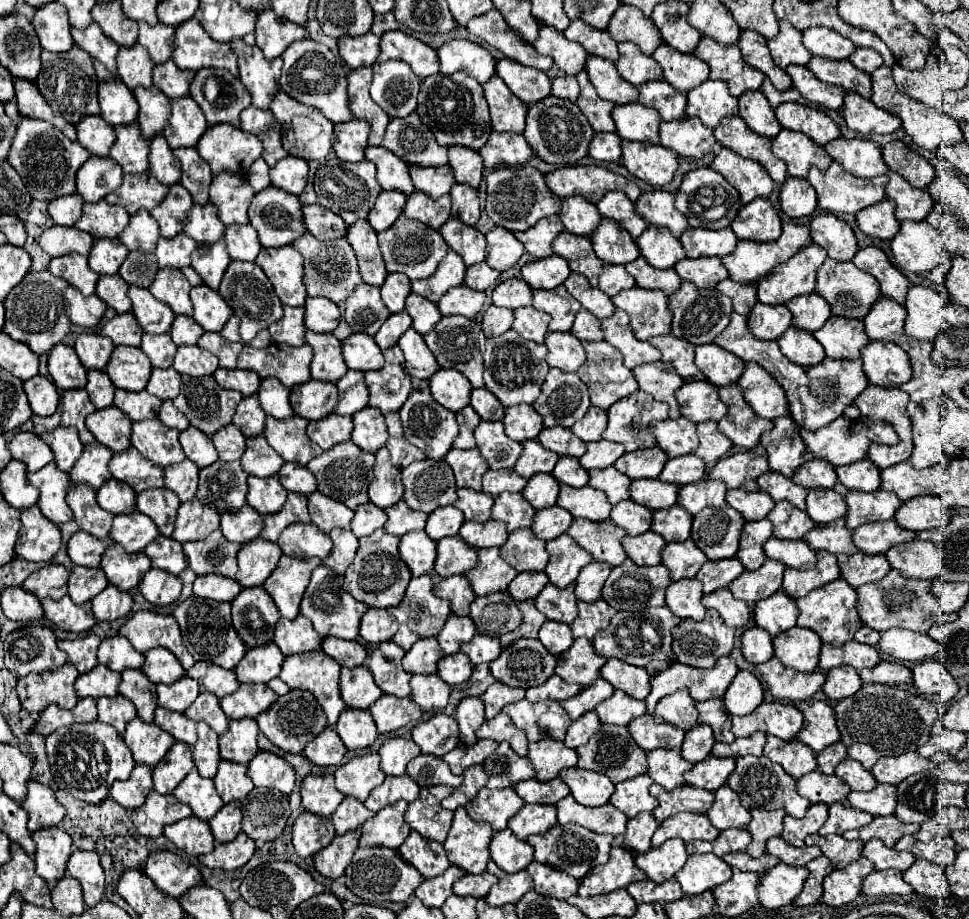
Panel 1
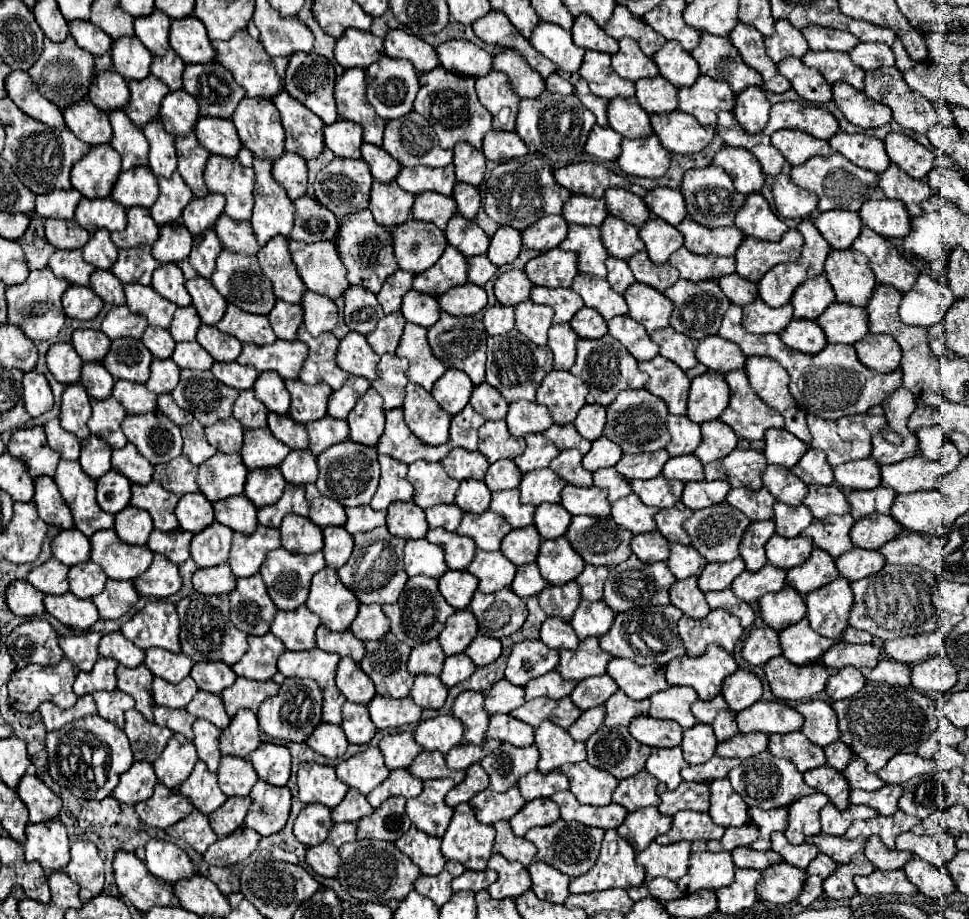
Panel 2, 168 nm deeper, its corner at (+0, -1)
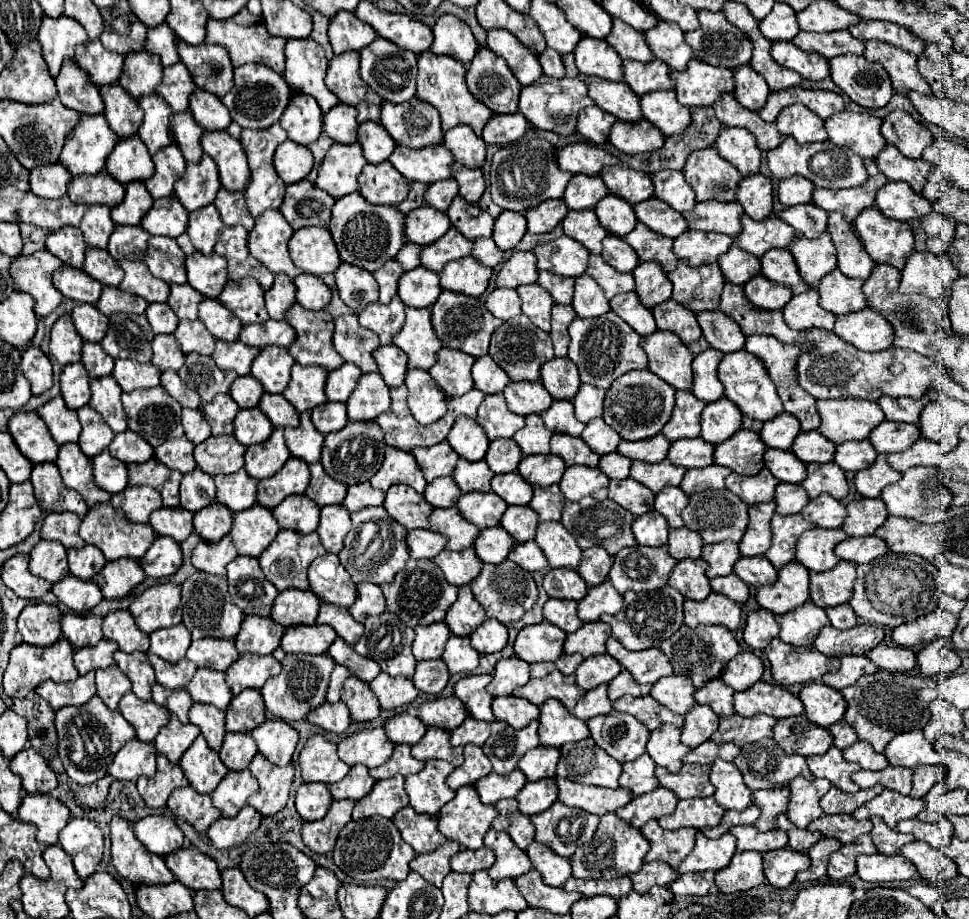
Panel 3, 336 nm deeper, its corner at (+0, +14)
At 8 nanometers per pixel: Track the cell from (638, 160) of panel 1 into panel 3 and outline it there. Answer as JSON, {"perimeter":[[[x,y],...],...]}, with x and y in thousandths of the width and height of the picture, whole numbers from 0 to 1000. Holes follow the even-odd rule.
{"perimeter":[[[669,131],[636,133],[630,141],[630,155],[644,168],[677,165],[685,159],[685,146]]]}

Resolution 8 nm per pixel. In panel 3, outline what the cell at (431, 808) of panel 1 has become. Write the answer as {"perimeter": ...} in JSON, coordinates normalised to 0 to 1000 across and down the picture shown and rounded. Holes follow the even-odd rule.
{"perimeter":[[[444,827],[438,838],[419,847],[423,877],[433,886],[450,888],[454,879],[469,868],[469,860],[460,855],[462,842],[469,838],[464,829]]]}

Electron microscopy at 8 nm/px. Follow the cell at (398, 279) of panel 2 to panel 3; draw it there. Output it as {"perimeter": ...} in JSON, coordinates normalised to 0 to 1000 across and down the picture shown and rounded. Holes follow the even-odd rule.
{"perimeter":[[[405,281],[400,283],[392,294],[386,296],[386,303],[392,311],[392,329],[400,331],[400,326],[405,326],[411,320],[411,305],[417,298],[417,292]]]}

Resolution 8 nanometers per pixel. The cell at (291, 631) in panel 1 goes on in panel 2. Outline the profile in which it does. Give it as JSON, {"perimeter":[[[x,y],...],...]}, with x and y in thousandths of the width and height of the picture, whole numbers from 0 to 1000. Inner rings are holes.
{"perimeter":[[[310,658],[303,665],[287,665],[279,687],[295,702],[299,708],[312,708],[326,704],[326,684],[330,674],[318,665],[316,658]]]}

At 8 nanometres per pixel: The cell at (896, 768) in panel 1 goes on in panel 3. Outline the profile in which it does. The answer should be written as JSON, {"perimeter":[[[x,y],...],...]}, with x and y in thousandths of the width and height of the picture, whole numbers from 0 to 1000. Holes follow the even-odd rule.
{"perimeter":[[[951,794],[925,799],[916,807],[912,823],[921,834],[933,834],[933,836],[968,831],[972,827],[970,820],[962,814],[962,810],[951,801]]]}

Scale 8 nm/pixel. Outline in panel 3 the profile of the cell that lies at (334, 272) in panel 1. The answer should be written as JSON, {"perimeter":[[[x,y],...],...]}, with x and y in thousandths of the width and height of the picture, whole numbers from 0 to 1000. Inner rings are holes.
{"perimeter":[[[310,248],[299,259],[299,281],[316,298],[345,298],[353,287],[341,250]]]}

